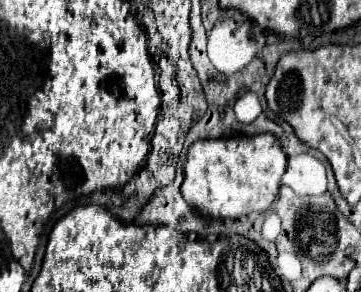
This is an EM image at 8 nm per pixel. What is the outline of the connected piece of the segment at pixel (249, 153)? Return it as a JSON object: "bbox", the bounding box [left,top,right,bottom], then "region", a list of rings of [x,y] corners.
{"bbox":[182,132,286,220],"region":[[[268,132],[256,136],[196,140],[188,148],[182,196],[204,216],[236,220],[250,212],[266,212],[270,208],[278,196],[284,170],[286,154],[282,152],[282,144]]]}

